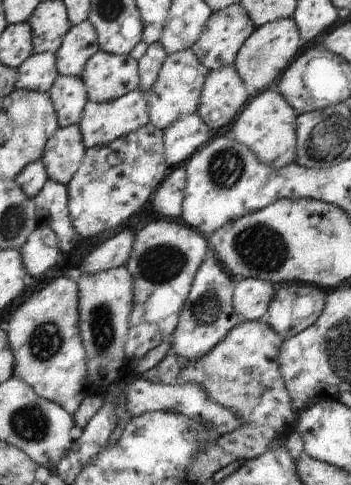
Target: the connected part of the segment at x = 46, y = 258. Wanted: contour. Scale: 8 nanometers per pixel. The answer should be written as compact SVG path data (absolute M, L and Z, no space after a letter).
M44 222L30 234L27 242L18 251L29 277L42 275L62 255L56 234Z

